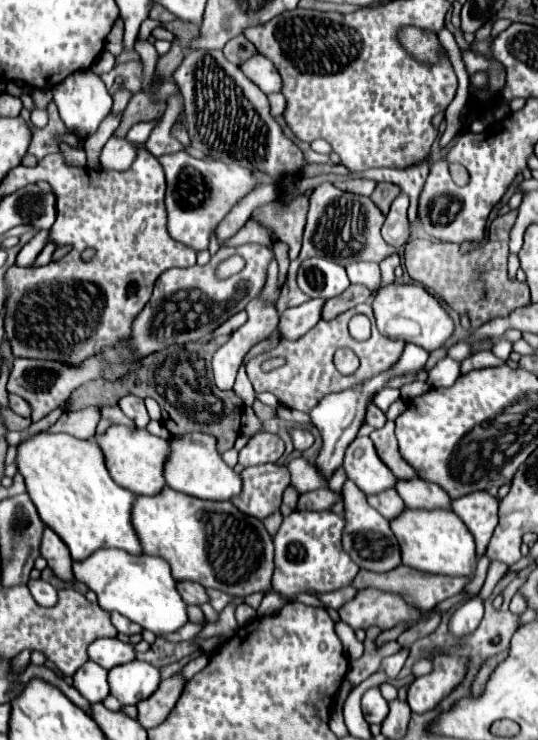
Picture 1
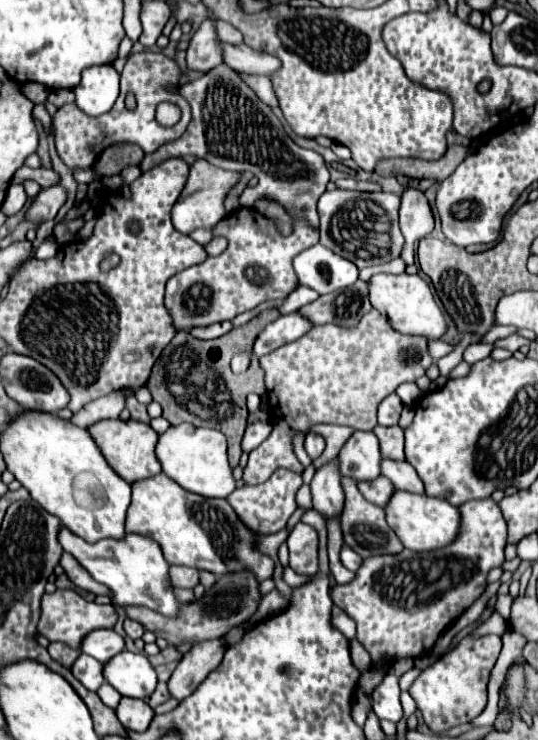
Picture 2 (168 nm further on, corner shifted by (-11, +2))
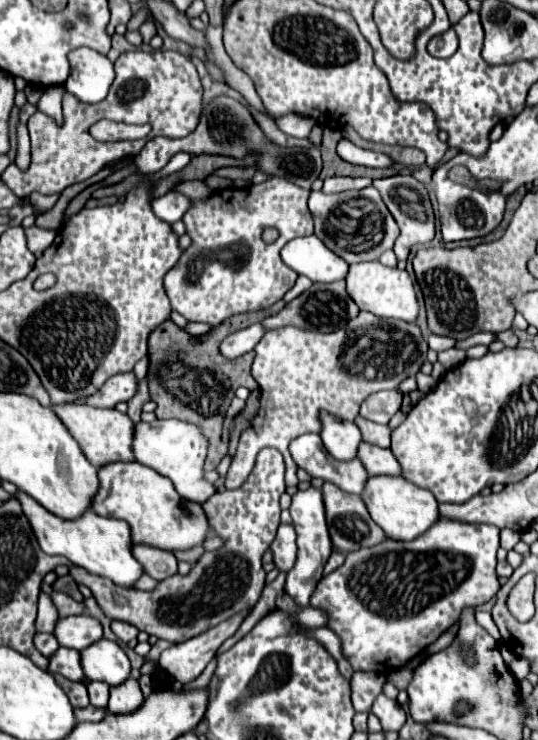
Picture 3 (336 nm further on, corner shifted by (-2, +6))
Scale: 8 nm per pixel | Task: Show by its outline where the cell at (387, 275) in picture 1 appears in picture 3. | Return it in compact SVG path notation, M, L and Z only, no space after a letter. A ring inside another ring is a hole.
M394 175L394 177L388 177L388 179L376 179L372 185L380 191L388 211L392 213L392 217L396 219L396 223L400 227L400 237L396 239L394 253L398 257L398 267L404 269L406 259L410 255L410 249L414 245L430 243L436 235L436 217L434 217L434 209L432 209L428 191L426 191L424 183L420 183L412 175Z

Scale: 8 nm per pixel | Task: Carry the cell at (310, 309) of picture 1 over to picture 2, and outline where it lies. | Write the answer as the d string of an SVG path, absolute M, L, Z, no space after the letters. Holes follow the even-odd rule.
M289 313L289 315L281 315L279 319L275 319L273 323L269 323L261 335L255 341L253 353L257 359L261 359L263 355L283 347L285 343L291 343L295 339L301 339L301 335L307 335L307 331L311 331L313 323L309 319L305 319L301 313Z

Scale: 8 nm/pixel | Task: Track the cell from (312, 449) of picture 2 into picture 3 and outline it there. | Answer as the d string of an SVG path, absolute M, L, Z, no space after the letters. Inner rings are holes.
M308 433L300 435L290 443L290 453L294 463L304 469L310 477L320 477L324 481L336 483L340 489L348 493L360 495L364 489L364 483L368 479L366 469L358 459L352 459L350 463L336 461L322 445L320 435Z

